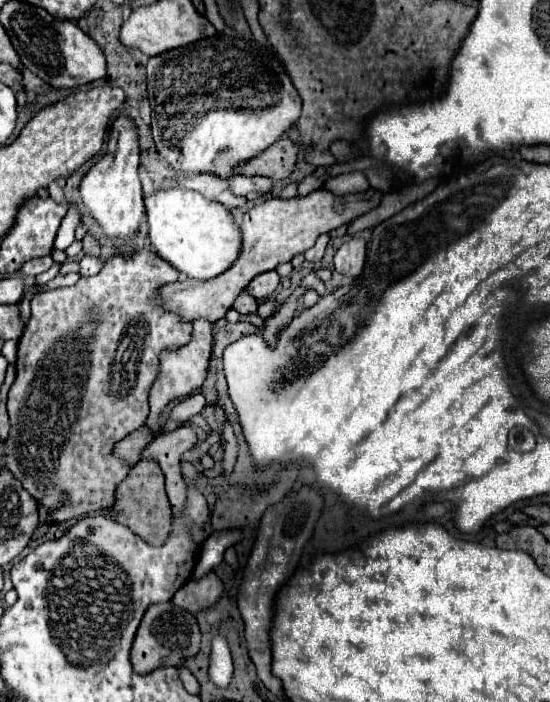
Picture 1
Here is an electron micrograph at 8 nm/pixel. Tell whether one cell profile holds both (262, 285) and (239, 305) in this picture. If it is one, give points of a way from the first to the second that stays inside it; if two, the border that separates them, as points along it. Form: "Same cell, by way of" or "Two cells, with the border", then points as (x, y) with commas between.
Two cells, with the border (246, 289), (249, 293), (249, 296), (256, 300)

